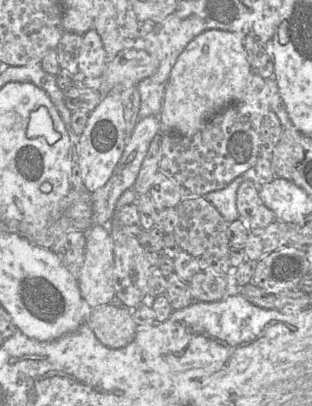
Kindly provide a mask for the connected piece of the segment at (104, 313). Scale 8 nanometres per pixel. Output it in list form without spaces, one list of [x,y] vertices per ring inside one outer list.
[[[112,303],[88,308],[88,325],[96,338],[112,349],[126,347],[137,334],[133,309]]]

